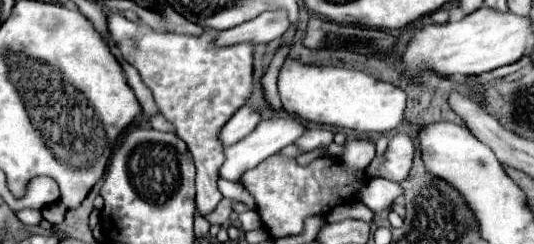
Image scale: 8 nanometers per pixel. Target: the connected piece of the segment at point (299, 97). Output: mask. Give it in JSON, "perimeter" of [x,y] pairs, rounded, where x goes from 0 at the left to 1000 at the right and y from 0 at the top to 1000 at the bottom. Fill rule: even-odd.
{"perimeter":[[[536,234],[521,307],[521,381],[528,439],[539,471],[554,471],[566,496],[622,512],[637,529],[663,529],[674,545],[723,545],[757,504],[760,381],[723,332],[667,283],[625,266],[573,266]]]}

